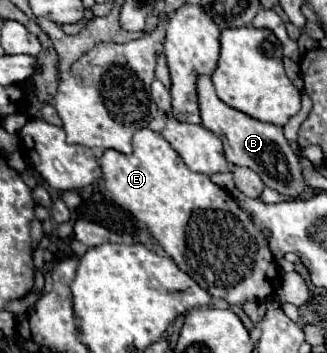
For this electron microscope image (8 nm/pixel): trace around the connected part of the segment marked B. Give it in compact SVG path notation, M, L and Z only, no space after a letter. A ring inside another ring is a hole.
M198 77L198 103L200 103L200 113L202 113L202 125L220 137L224 145L224 155L230 163L250 167L252 171L260 175L266 187L278 191L284 197L300 199L308 191L308 185L304 183L300 159L290 147L280 127L256 121L244 115L242 111L228 107L224 101L218 99L214 85L208 77Z

